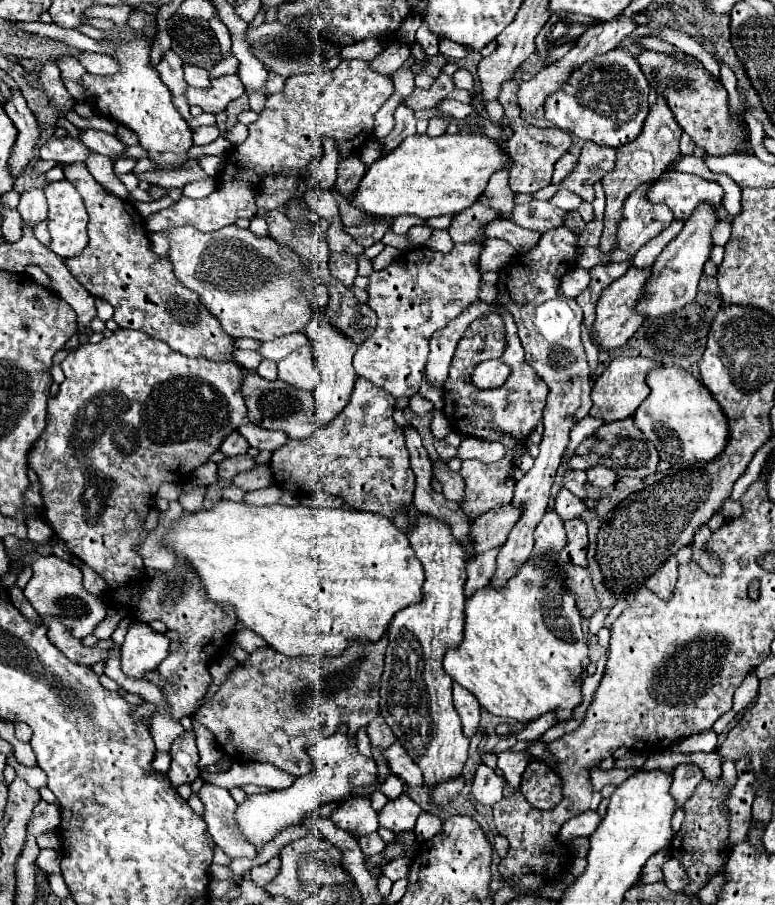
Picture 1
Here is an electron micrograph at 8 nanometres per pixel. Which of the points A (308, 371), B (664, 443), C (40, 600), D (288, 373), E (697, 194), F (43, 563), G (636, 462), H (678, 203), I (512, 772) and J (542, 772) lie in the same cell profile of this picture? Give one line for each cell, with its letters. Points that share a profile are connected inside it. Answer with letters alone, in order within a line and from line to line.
A D
B
C F
E H
G
I
J

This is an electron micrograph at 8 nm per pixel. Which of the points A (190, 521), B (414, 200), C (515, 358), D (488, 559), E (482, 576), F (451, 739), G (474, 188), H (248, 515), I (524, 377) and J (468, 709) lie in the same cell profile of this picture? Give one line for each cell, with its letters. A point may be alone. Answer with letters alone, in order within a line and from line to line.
A H
B G
C I
D E
F
J

